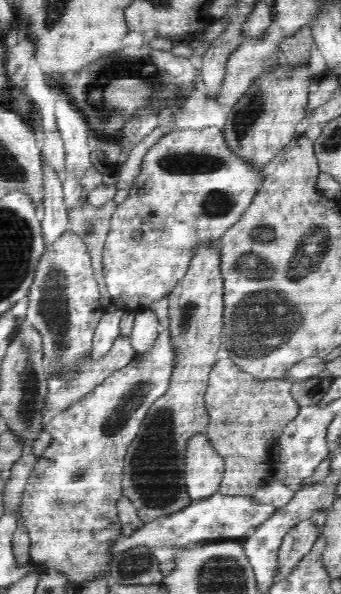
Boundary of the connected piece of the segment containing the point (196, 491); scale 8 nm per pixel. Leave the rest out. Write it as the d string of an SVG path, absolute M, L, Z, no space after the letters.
M205 433L194 434L186 444L185 482L191 500L198 502L218 492L225 469L224 459L211 447Z

